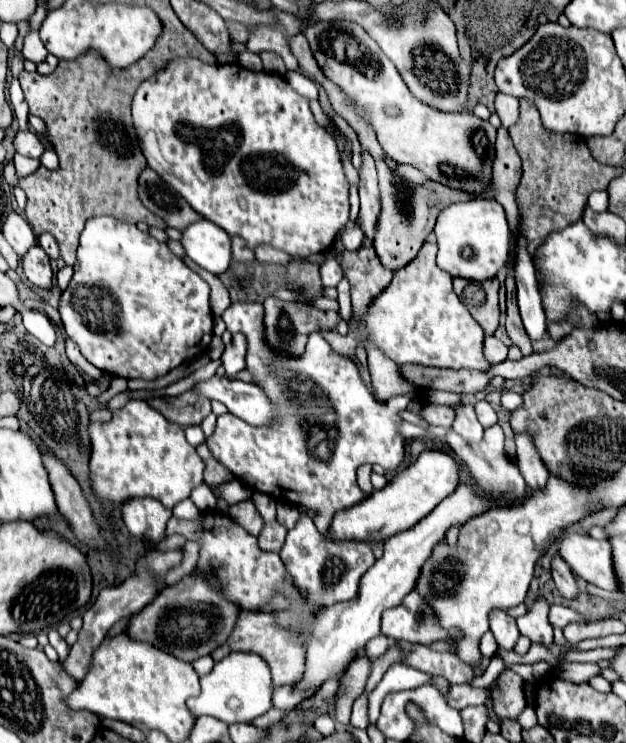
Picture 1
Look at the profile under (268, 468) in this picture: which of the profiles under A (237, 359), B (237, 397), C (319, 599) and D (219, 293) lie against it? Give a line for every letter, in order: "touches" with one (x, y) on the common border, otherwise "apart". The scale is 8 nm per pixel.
A: touches (246, 346)
B: touches (241, 418)
C: touches (316, 527)
D: touches (225, 308)

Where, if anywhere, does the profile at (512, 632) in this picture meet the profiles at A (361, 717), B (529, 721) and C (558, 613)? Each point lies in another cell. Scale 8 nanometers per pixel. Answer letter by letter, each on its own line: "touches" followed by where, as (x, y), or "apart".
A: apart
B: apart
C: apart

